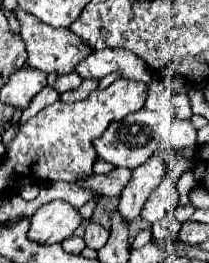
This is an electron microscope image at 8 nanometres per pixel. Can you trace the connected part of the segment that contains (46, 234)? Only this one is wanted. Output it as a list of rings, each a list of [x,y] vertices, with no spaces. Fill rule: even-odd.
[[[66,201],[42,205],[30,217],[30,239],[36,243],[62,243],[80,225],[80,213]]]

